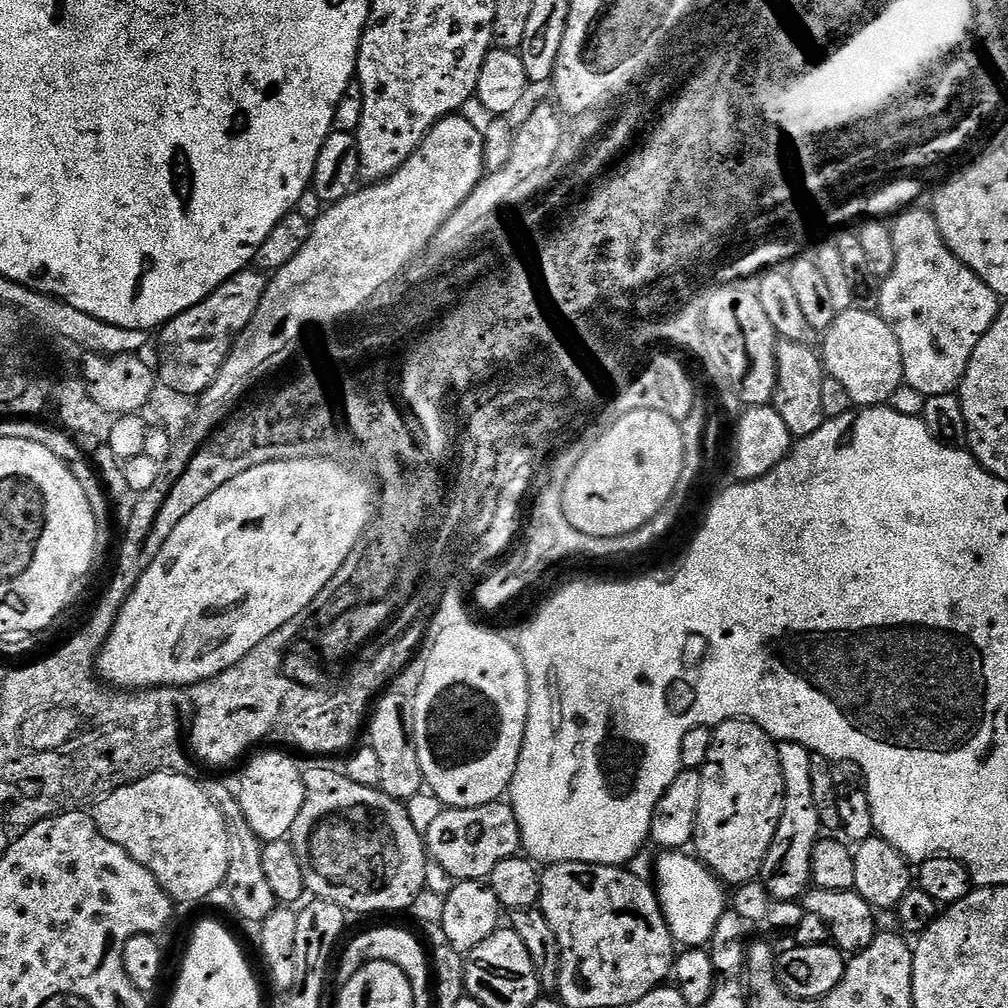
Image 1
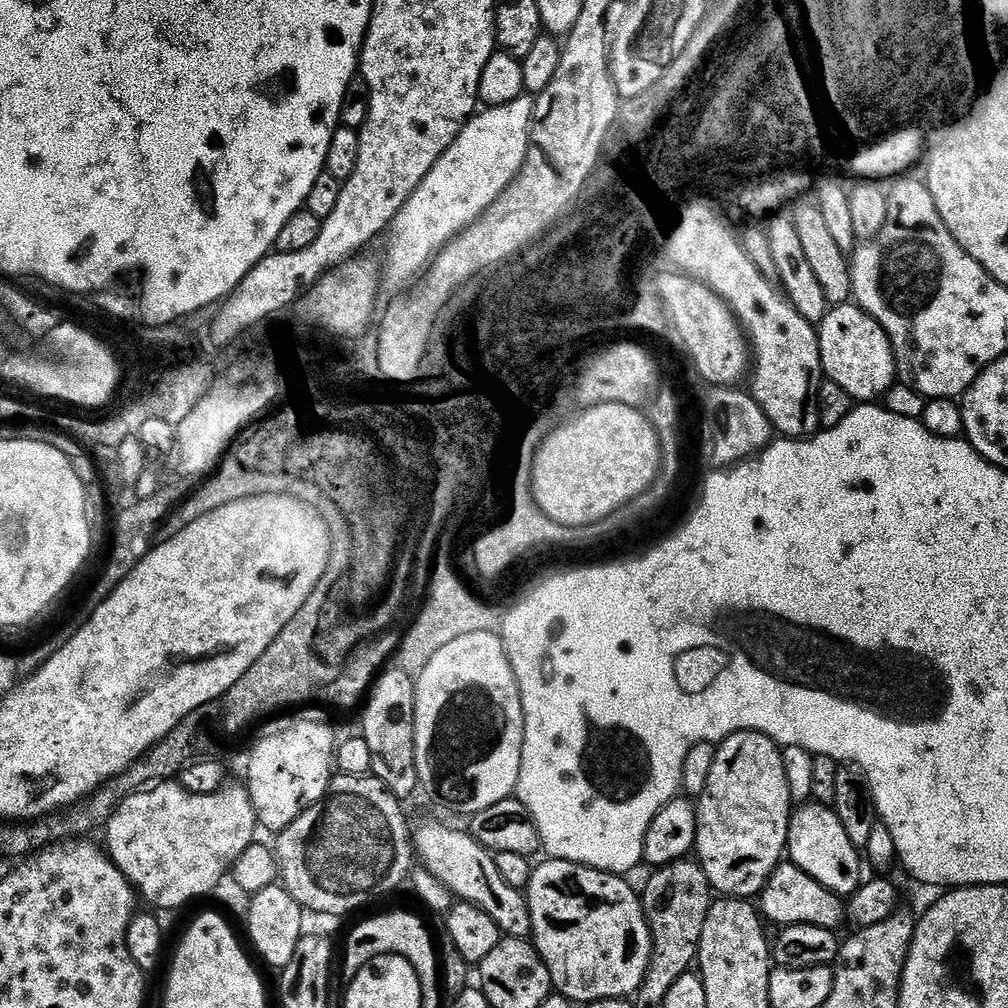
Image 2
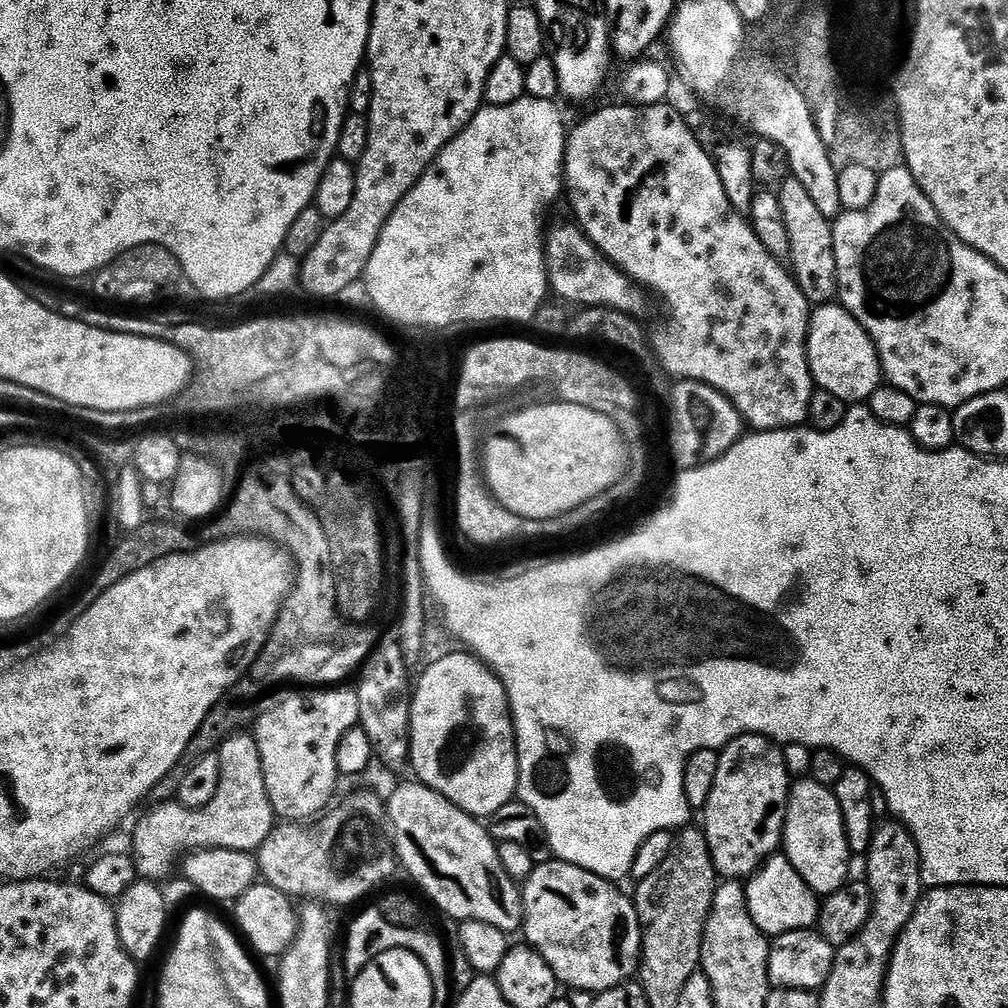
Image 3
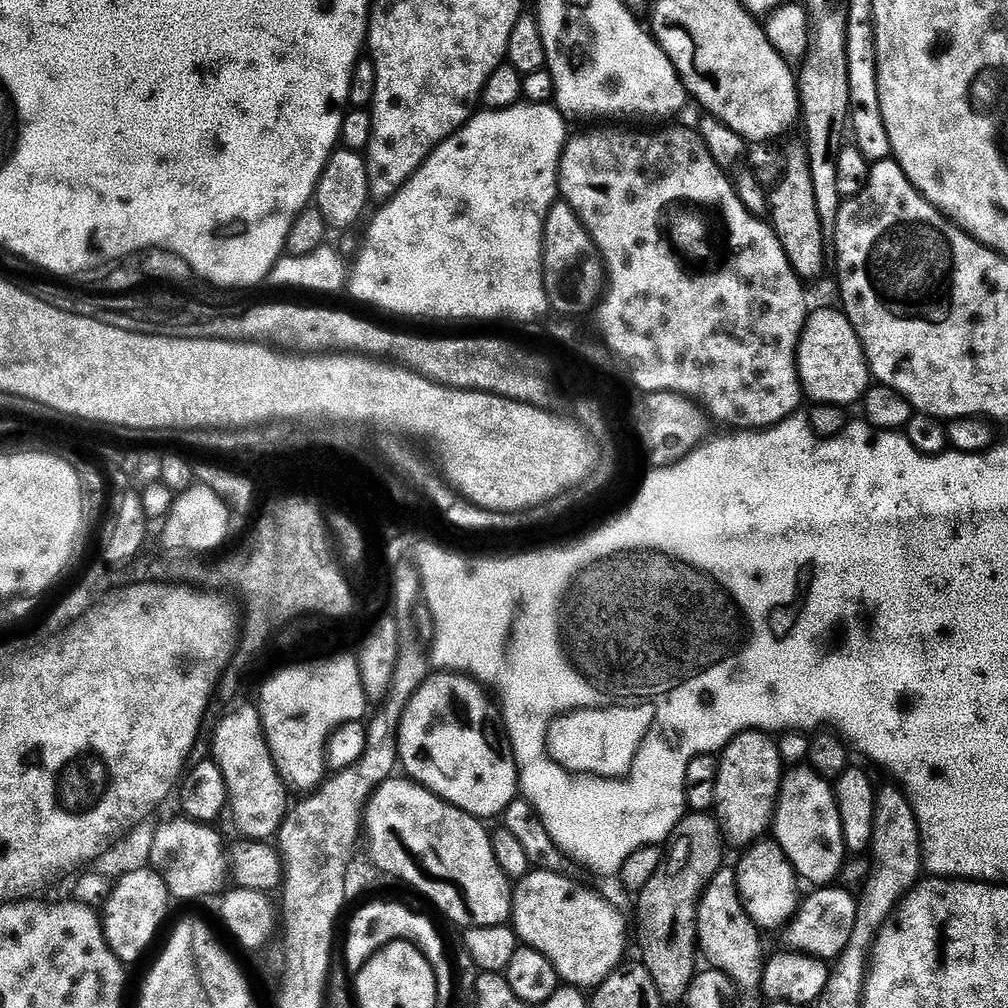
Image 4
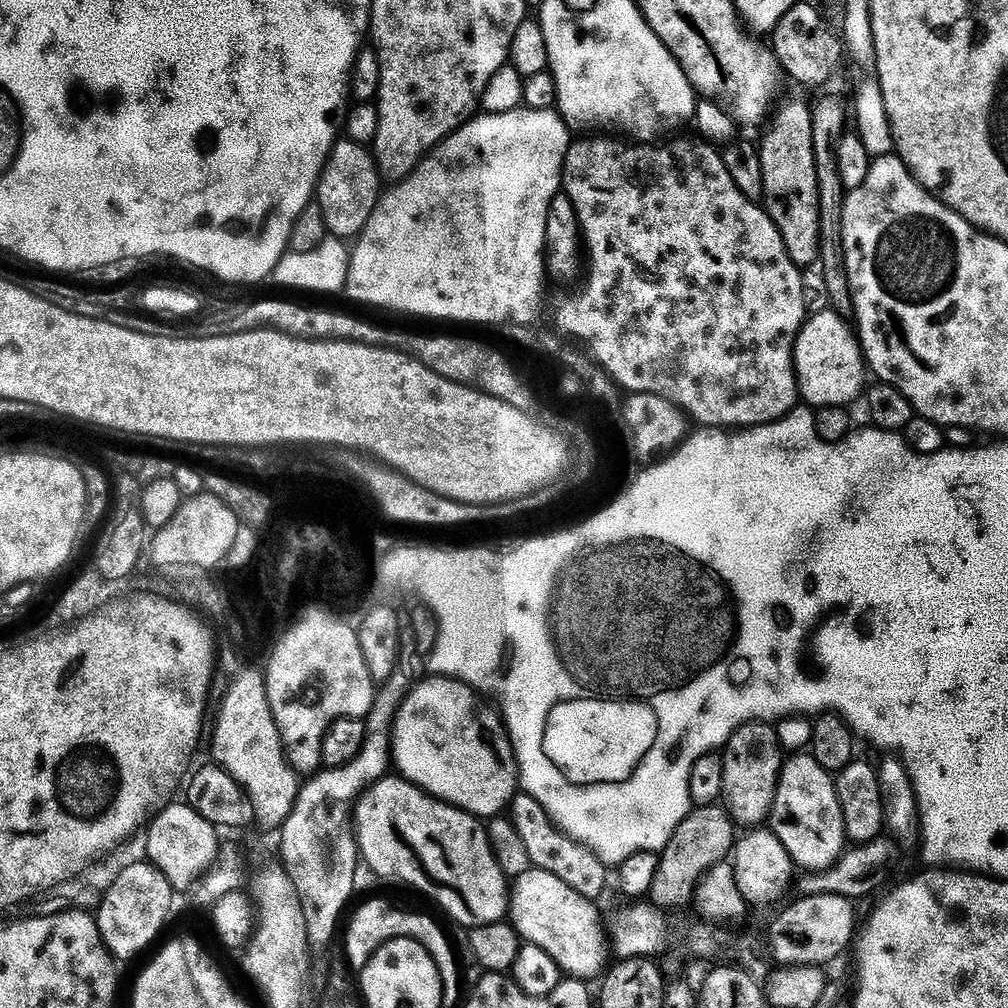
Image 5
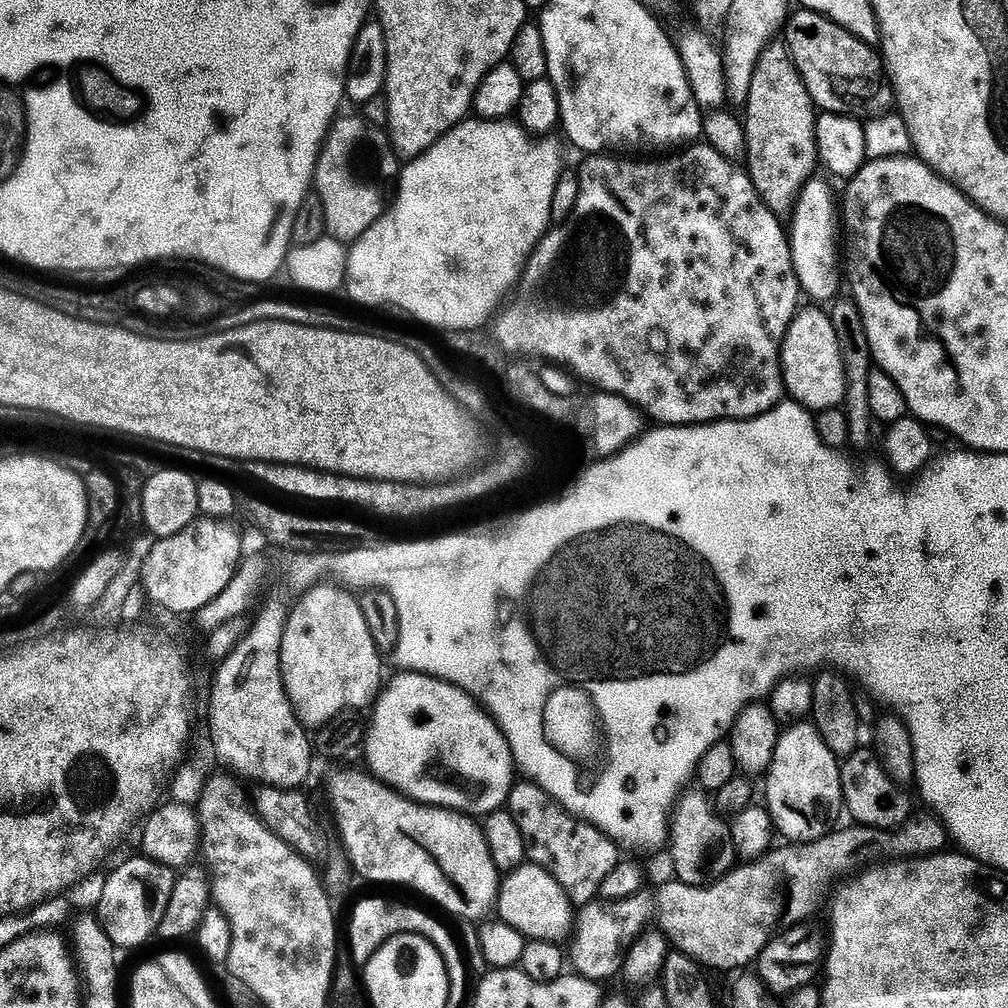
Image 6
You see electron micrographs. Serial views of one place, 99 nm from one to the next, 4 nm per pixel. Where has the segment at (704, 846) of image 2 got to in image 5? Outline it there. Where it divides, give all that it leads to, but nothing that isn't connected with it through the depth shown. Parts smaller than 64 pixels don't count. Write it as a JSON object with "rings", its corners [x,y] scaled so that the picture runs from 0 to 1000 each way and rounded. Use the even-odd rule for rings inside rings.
{"rings":[[[762,716],[738,718],[722,733],[716,743],[718,760],[717,793],[734,819],[754,819],[766,809],[766,797],[770,791],[770,781],[774,775],[774,765],[778,763],[779,743],[774,741],[774,733],[769,721]]]}

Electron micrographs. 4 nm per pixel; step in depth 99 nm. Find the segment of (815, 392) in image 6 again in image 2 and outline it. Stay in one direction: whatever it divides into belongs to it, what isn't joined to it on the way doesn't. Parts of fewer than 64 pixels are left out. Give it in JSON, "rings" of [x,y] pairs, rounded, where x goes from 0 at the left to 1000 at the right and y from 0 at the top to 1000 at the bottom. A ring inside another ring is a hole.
{"rings":[[[848,301],[822,305],[817,318],[812,323],[813,354],[820,376],[831,379],[849,399],[869,399],[883,382],[890,380],[889,352],[877,324]]]}

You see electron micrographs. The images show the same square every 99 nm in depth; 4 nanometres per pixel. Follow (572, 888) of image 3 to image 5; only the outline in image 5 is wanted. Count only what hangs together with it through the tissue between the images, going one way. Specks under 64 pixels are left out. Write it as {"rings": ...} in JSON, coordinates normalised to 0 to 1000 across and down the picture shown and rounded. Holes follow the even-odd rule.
{"rings":[[[529,860],[514,870],[506,881],[508,920],[523,936],[542,942],[542,946],[554,954],[557,965],[567,970],[594,969],[600,963],[601,933],[597,917],[594,917],[595,905],[591,900],[588,894],[577,891],[573,883],[565,883],[562,875],[550,871],[550,867],[542,867],[542,863]]]}

